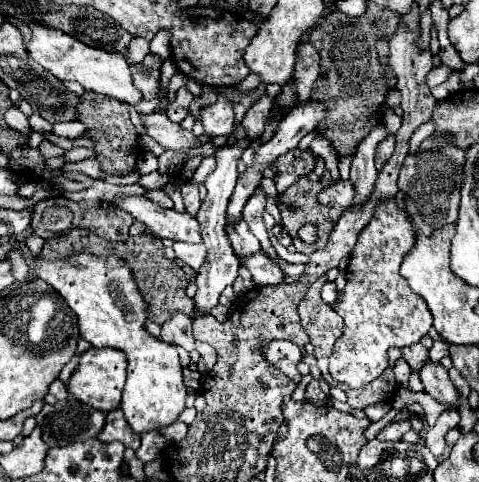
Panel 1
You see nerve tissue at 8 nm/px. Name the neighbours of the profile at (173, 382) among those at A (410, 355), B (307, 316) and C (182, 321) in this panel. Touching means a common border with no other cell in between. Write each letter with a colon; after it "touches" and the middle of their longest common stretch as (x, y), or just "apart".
A: apart
B: apart
C: touches (165, 342)

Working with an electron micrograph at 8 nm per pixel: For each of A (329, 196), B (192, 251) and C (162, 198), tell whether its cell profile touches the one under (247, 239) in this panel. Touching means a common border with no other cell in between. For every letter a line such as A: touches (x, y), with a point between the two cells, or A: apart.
A: apart
B: apart
C: apart

